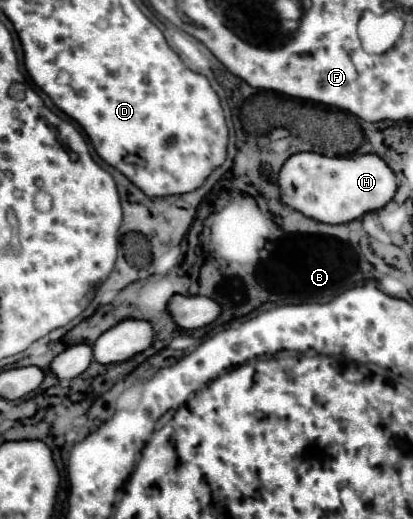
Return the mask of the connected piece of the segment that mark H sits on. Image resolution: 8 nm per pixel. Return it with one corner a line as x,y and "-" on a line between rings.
297,152
279,170
281,202
325,224
351,222
367,212
379,210
393,198
395,190
397,190
395,174
375,154
329,158
325,154
315,152

